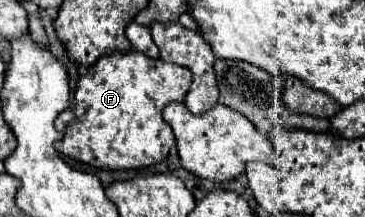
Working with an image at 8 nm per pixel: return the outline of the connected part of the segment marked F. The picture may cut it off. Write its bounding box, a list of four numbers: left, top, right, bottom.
[55,50,190,170]

